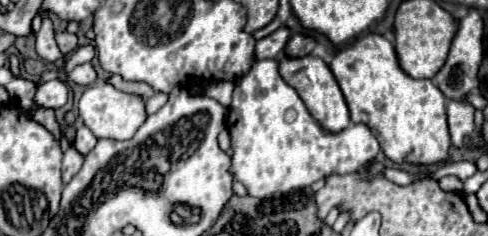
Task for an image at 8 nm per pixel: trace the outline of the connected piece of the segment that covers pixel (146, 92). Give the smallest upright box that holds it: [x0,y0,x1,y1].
[109,76,155,100]

